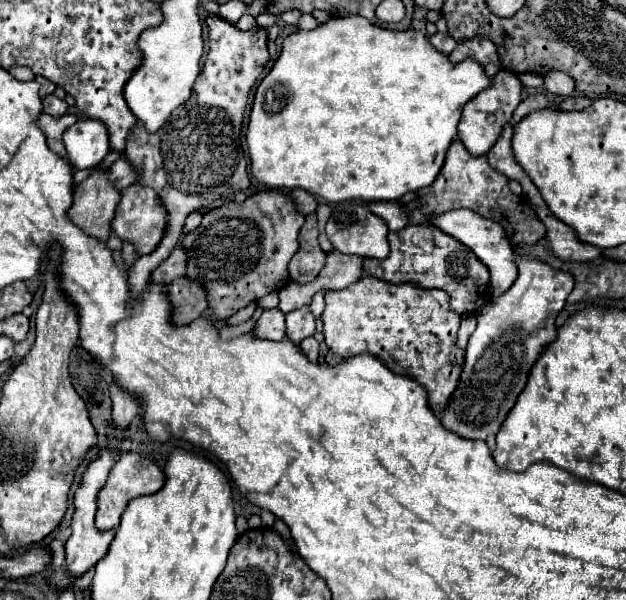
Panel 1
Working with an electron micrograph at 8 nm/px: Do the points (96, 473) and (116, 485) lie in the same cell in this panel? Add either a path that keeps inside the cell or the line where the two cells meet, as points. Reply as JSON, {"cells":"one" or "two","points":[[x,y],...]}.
{"cells":"two","points":[[115,530],[111,530],[111,532],[98,531],[95,526],[95,516],[97,513],[98,493],[106,484],[110,471],[121,452]]}

